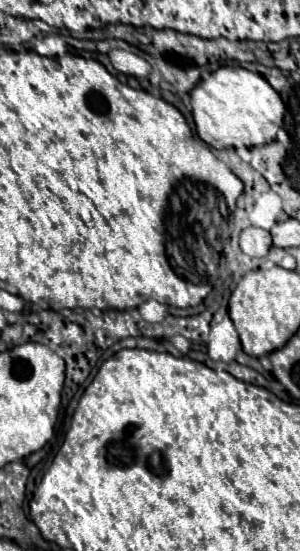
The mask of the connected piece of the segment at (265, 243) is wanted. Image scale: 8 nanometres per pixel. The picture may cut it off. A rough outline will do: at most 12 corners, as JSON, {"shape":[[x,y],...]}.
{"shape":[[252,226],[240,234],[240,250],[266,256],[270,232]]}

